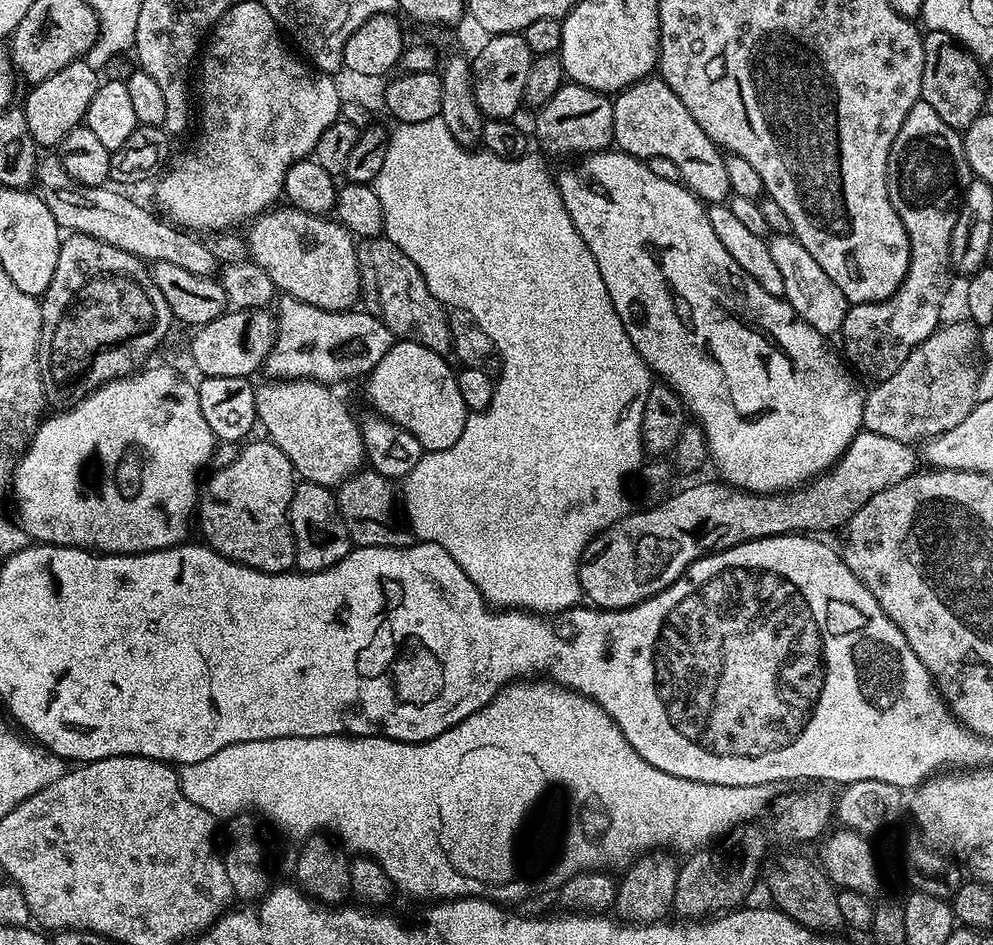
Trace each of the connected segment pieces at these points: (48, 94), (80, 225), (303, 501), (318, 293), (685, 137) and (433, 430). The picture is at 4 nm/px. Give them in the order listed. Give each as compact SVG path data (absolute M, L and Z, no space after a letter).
M81 58L70 62L70 66L62 66L58 74L50 74L46 82L38 82L27 89L28 97L22 102L22 109L37 146L44 150L55 149L72 130L84 124L84 115L88 113L97 83L97 69L90 67L87 59Z
M44 154L39 157L34 184L38 195L44 199L46 206L50 206L50 214L54 214L61 229L69 233L81 232L90 238L98 238L145 262L161 260L170 262L173 266L182 266L182 270L190 270L190 274L212 276L217 271L218 262L212 257L210 250L206 250L203 239L161 218L155 211L152 213L150 209L143 208L138 201L123 196L120 193L123 191L115 187L73 183L70 174L63 168L59 155Z
M297 483L288 507L288 521L296 543L296 568L302 572L321 572L346 558L354 545L342 522L340 507L333 489L321 484Z
M291 206L280 207L273 207L247 225L246 243L250 259L262 270L266 270L266 274L270 274L270 282L274 282L276 289L283 295L293 296L322 310L349 311L355 305L352 303L360 300L357 241L352 233L347 232L335 219L306 214Z
M653 74L634 82L623 92L615 93L612 100L614 110L614 130L612 139L615 147L621 152L647 158L670 158L674 166L678 166L678 174L684 187L699 196L705 205L722 204L730 196L730 178L726 178L725 155L721 149L694 122L694 117L686 106L666 86L659 75Z
M397 339L390 350L386 350L382 362L368 373L366 383L371 411L414 434L425 452L446 450L462 438L470 410L466 402L462 402L453 365L434 350L418 342Z

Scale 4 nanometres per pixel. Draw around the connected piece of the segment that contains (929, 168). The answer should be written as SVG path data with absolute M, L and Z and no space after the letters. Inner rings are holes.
M920 99L912 107L910 114L906 114L906 122L902 122L902 130L898 130L898 138L894 138L890 146L888 159L890 202L898 218L902 218L902 226L910 242L908 273L889 300L879 300L873 304L851 305L838 333L839 339L844 339L843 359L861 377L862 375L869 376L872 382L890 378L890 374L894 374L894 370L898 370L898 366L906 362L908 355L941 327L940 315L944 312L944 299L948 296L948 272L950 273L952 263L950 234L954 234L954 222L960 213L960 203L964 201L964 192L973 178L970 166L966 162L963 135L957 129L946 126L946 122L938 118L934 106Z

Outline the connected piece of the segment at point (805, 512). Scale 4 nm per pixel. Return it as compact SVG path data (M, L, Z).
M862 430L852 439L843 456L820 475L812 477L803 486L797 486L787 494L773 492L745 492L742 488L734 488L731 484L692 484L689 488L681 487L669 498L652 507L645 507L642 512L629 511L618 522L614 522L606 530L602 530L588 543L584 556L580 560L580 591L588 596L597 608L629 608L657 596L666 586L684 575L686 569L703 556L711 556L714 552L725 552L747 540L761 540L767 536L783 536L785 534L824 534L835 528L843 529L886 486L894 482L902 482L902 478L911 476L918 468L918 452L911 443L894 438L886 438L882 434L874 434Z

